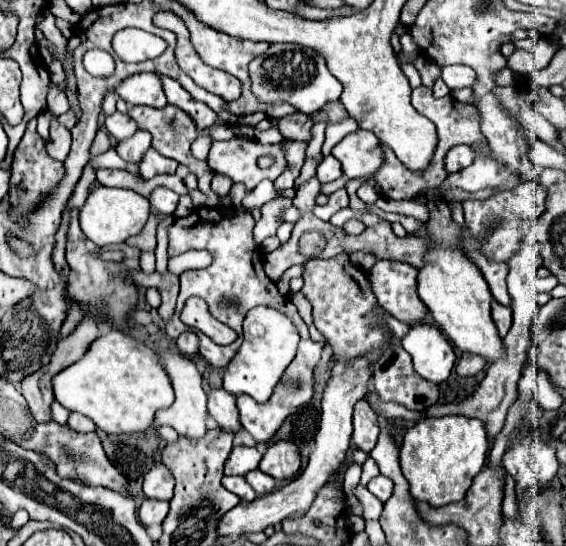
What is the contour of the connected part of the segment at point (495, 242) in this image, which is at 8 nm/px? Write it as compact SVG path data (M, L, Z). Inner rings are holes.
M522 181L512 191L494 193L486 201L464 201L464 219L472 237L480 243L480 251L494 261L508 261L508 257L518 249L518 243L530 231L530 225L542 217L546 211L548 191L540 189L534 181Z

